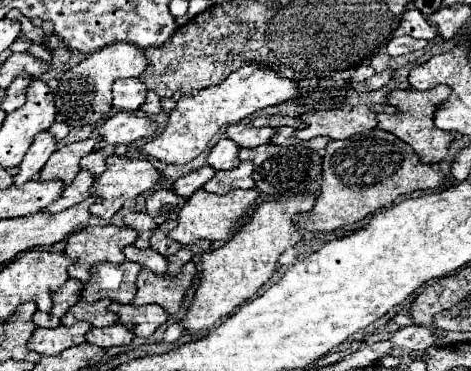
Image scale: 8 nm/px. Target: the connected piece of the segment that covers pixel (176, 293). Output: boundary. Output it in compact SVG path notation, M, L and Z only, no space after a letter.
M186 262L182 266L182 272L178 276L170 274L154 274L148 268L142 268L142 272L136 278L138 292L132 300L134 306L144 306L144 304L158 304L162 306L168 314L176 314L180 310L184 292L190 288L192 278L196 274L196 268L192 262Z

